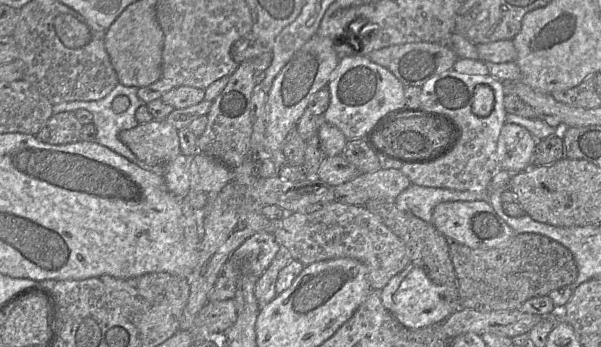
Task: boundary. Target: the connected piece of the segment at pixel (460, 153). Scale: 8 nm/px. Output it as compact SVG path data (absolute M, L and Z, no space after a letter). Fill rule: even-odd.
M451 69L426 81L421 86L418 109L426 115L438 115L450 120L455 126L457 140L446 154L435 161L403 164L400 170L409 178L411 184L456 191L488 189L492 178L500 169L496 149L501 129L507 122L508 112L504 106L504 96L503 82L490 75L467 75ZM481 84L491 87L495 95L494 109L486 117L478 117L472 112L474 91Z

